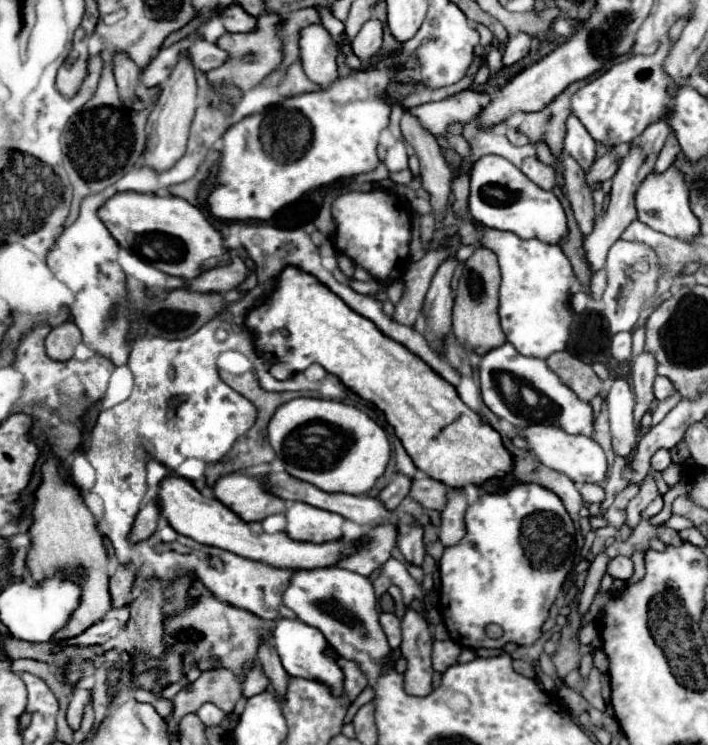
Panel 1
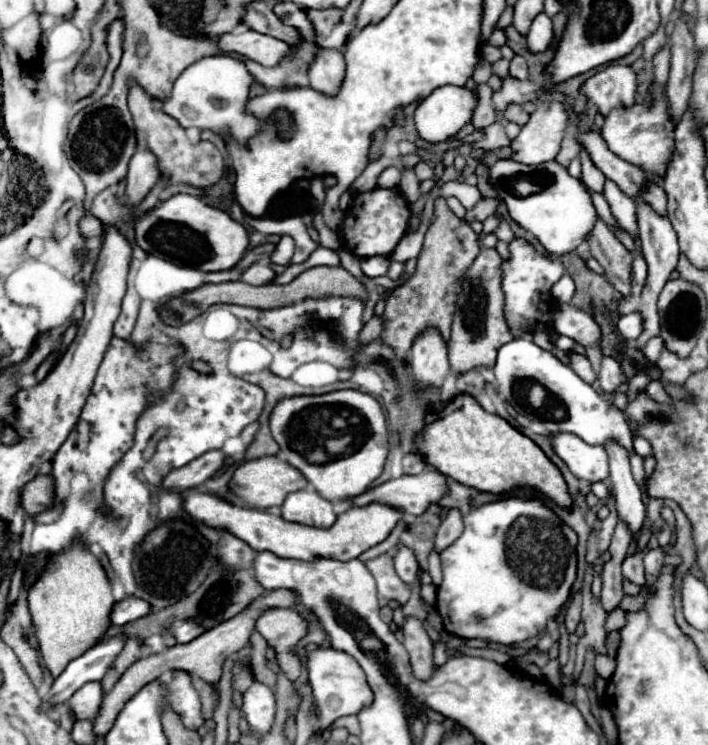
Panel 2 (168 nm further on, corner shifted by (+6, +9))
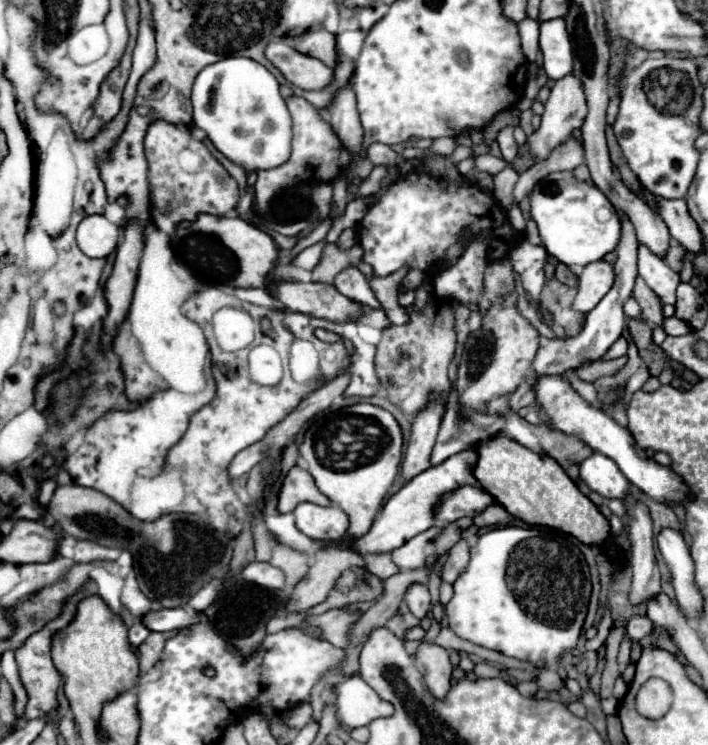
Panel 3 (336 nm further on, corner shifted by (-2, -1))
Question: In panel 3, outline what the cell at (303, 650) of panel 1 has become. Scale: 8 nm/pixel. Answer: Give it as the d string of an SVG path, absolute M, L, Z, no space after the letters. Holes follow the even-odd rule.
M346 678L336 686L336 706L340 724L346 728L368 726L376 718L386 718L394 714L394 706L380 700L378 694L360 678Z

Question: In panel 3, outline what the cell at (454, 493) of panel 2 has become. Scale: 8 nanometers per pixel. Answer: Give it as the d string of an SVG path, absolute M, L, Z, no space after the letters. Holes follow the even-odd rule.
M492 504L488 506L482 514L474 516L474 524L478 528L486 528L486 526L496 526L496 524L508 524L512 520L512 516L500 506L500 504Z

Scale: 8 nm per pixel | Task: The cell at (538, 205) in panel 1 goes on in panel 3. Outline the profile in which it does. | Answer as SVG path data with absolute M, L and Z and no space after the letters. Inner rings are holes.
M572 172L546 176L532 190L530 216L538 224L546 250L566 266L586 266L616 250L620 240L620 218L610 200L596 188L574 178Z

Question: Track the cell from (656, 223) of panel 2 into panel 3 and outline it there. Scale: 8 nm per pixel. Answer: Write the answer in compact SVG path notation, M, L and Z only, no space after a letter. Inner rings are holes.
M672 244L670 246L670 250L668 250L668 254L666 254L666 264L674 270L674 272L678 272L678 270L682 270L682 254L684 254L686 250L680 246L680 244Z

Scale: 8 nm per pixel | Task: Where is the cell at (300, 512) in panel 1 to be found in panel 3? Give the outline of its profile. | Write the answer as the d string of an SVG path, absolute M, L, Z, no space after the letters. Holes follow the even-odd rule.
M310 502L298 504L294 510L296 526L310 538L332 542L340 540L348 530L348 516L338 506L316 506Z

